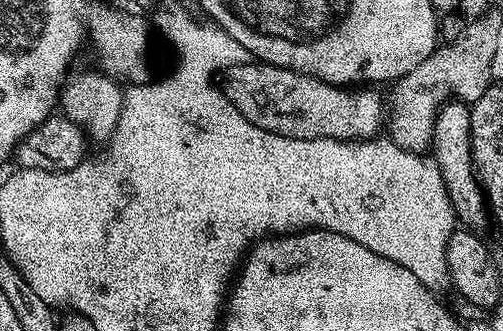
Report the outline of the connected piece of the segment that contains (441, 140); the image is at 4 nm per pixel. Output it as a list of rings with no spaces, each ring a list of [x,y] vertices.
[[[450,100],[441,107],[435,120],[431,157],[439,164],[447,196],[453,205],[456,221],[465,228],[478,228],[487,222],[487,199],[481,183],[477,180],[477,171],[473,164],[473,141],[471,140],[471,120],[469,106],[464,102]]]

